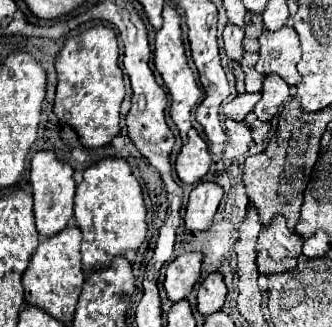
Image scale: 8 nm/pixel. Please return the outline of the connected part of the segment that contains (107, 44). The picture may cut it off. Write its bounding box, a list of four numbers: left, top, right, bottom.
[55,24,125,148]

